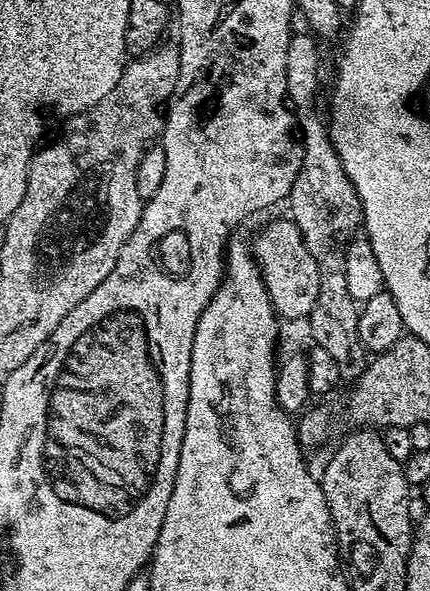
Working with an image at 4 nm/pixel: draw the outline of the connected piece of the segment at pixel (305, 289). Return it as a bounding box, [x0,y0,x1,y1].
[254,218,319,321]

